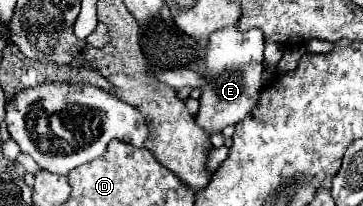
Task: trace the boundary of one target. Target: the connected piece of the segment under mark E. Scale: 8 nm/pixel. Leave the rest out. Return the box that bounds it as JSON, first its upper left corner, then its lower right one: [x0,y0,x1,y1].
[195,25,263,137]

